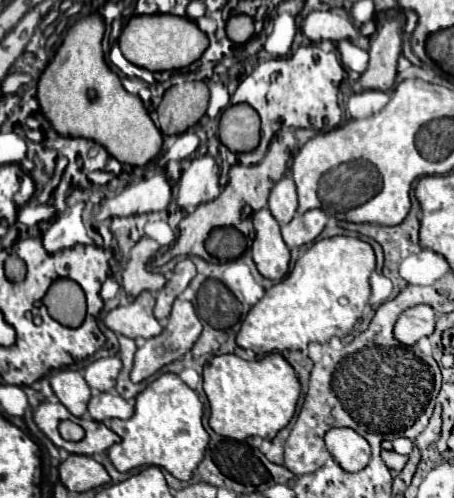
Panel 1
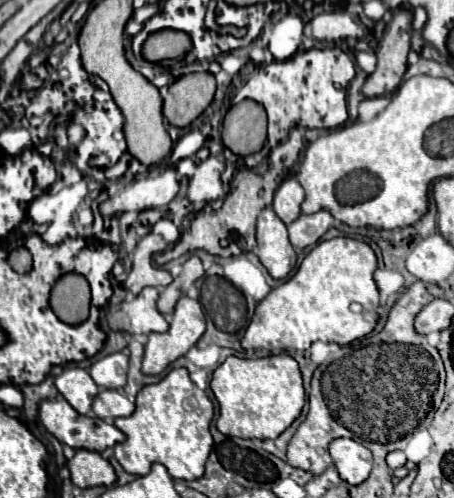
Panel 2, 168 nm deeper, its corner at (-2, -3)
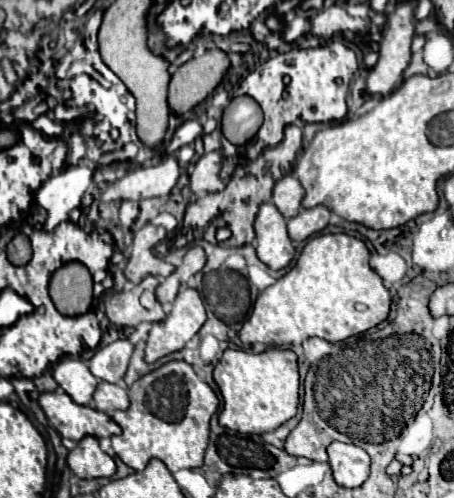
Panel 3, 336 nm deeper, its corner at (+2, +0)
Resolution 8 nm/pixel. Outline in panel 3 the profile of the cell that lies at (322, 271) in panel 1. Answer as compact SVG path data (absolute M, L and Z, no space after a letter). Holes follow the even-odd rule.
M320 234L308 240L296 266L256 298L250 318L239 331L242 344L254 353L261 353L274 344L302 344L309 338L303 349L312 366L332 352L329 342L346 340L380 324L388 318L392 296L368 260L366 244L354 236Z

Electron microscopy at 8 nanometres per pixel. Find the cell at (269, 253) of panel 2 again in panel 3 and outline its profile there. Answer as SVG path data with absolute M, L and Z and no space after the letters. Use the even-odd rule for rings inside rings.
M272 202L262 204L254 220L256 254L270 270L286 268L294 258L294 246L286 232L286 220Z

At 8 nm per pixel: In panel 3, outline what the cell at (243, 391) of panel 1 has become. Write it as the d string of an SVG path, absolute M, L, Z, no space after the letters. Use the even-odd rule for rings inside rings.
M268 348L262 354L248 354L244 350L224 350L224 356L214 368L214 382L220 388L224 406L222 412L218 414L220 426L228 430L236 430L240 434L266 434L282 426L286 420L296 416L298 410L298 364L296 364L296 354L292 350L284 348Z

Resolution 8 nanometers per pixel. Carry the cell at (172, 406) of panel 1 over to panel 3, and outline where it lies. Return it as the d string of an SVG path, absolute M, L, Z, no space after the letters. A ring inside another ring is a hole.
M178 360L168 362L152 374L142 376L130 386L130 408L112 416L122 428L120 436L112 438L116 456L130 468L142 472L152 458L162 460L170 472L182 468L200 468L208 446L210 418L218 410L218 396L202 382L190 364Z

